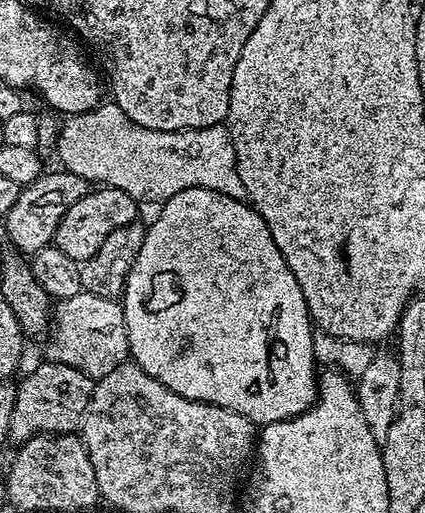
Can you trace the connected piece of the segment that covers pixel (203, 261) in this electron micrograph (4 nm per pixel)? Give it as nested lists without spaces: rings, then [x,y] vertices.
[[[190,187],[179,192],[158,207],[159,215],[155,223],[147,226],[147,235],[141,244],[141,252],[137,252],[137,260],[133,260],[133,268],[127,277],[127,287],[121,295],[121,305],[127,329],[127,348],[130,361],[140,366],[153,380],[159,380],[177,396],[185,396],[189,400],[197,400],[205,404],[213,404],[221,408],[229,408],[260,427],[274,422],[284,422],[304,414],[315,404],[317,397],[317,363],[313,350],[313,323],[307,311],[307,301],[301,292],[301,284],[297,276],[287,267],[285,256],[277,248],[273,240],[273,232],[265,224],[255,207],[244,199],[223,195],[221,192],[203,187]]]

